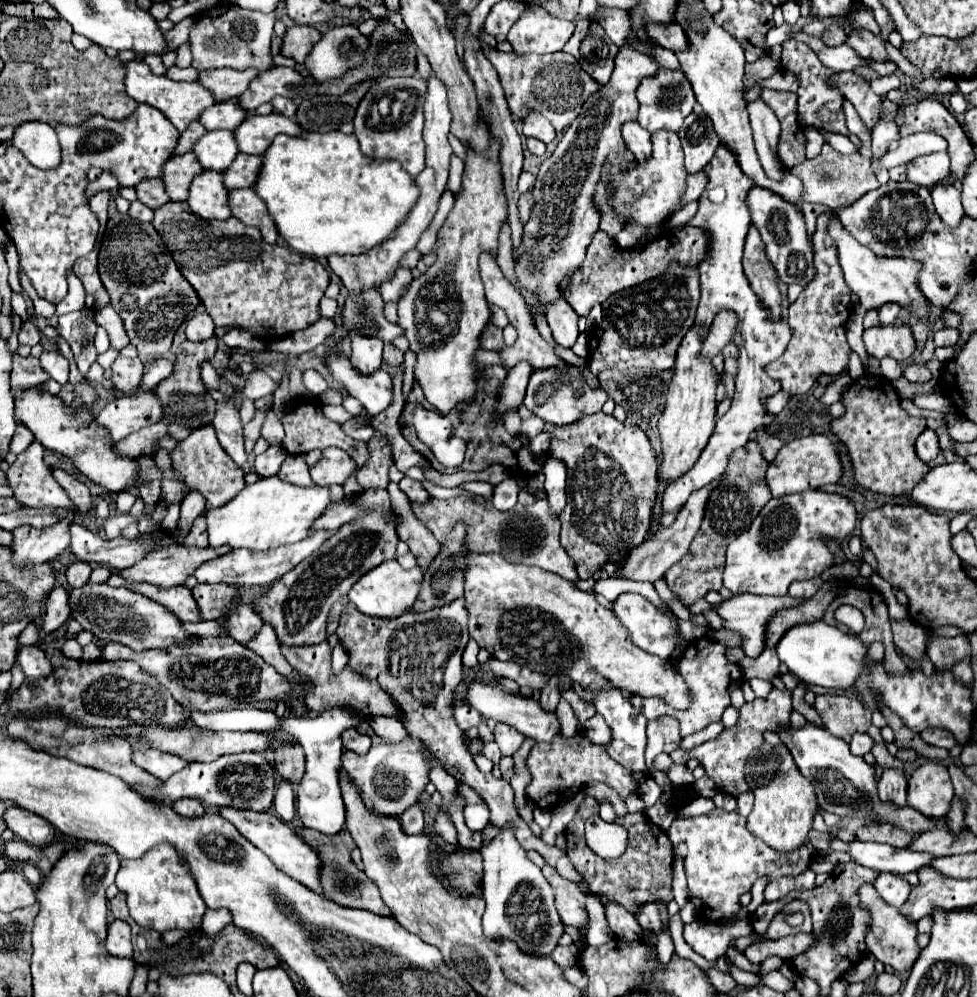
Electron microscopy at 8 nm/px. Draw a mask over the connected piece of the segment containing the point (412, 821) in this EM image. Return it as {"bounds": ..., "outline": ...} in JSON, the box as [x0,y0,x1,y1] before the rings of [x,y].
{"bounds":[401,803,425,835],"outline":[[[415,803],[415,805],[411,805],[407,811],[403,811],[403,815],[401,815],[401,825],[403,825],[403,829],[405,829],[407,833],[411,833],[411,835],[421,833],[421,829],[423,829],[423,825],[425,825],[425,819],[423,819],[423,811],[421,811],[419,803]]]}

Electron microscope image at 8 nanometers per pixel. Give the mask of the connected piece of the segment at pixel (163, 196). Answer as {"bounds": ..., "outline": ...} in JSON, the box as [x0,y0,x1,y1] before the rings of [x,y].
{"bounds":[135,179,169,209],"outline":[[[143,179],[135,185],[137,191],[137,201],[145,203],[149,209],[157,209],[159,205],[167,203],[169,197],[167,193],[163,193],[163,183],[159,179]]]}

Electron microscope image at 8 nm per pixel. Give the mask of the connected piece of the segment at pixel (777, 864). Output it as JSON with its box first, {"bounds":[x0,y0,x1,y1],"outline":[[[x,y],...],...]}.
{"bounds":[666,809,829,923],"outline":[[[713,809],[711,813],[699,817],[675,819],[666,833],[673,846],[685,842],[689,847],[685,857],[689,901],[695,905],[699,919],[711,923],[733,919],[741,907],[739,897],[747,893],[753,881],[765,871],[775,871],[775,877],[783,877],[797,875],[807,869],[807,859],[811,859],[815,853],[815,845],[811,841],[817,841],[817,847],[827,847],[829,839],[817,831],[811,831],[799,851],[791,853],[791,857],[779,857],[779,853],[771,853],[763,841],[747,831],[745,819],[739,813],[727,813],[723,809]]]}

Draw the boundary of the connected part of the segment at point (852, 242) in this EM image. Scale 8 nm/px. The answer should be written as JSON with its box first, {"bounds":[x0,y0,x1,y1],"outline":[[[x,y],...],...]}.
{"bounds":[827,219,929,319],"outline":[[[831,219],[827,223],[827,235],[833,239],[835,249],[837,249],[837,257],[839,257],[839,265],[843,269],[845,275],[845,283],[849,285],[849,289],[859,297],[859,303],[865,309],[871,307],[881,307],[885,303],[899,303],[901,307],[909,307],[911,315],[917,319],[927,317],[929,309],[925,305],[925,297],[919,291],[919,287],[915,285],[915,277],[921,269],[919,261],[913,259],[883,259],[877,257],[875,253],[871,253],[871,249],[867,249],[865,245],[861,245],[841,223],[839,219]]]}

